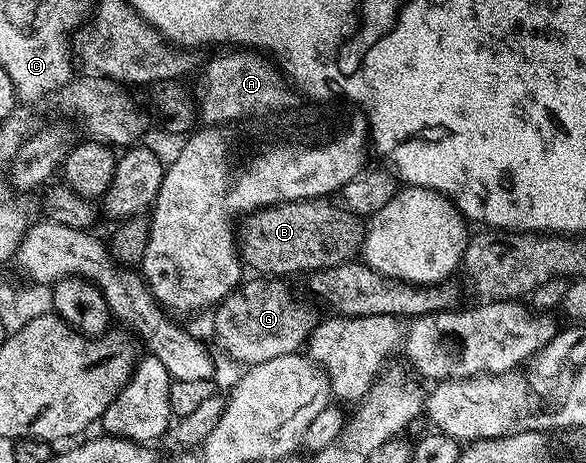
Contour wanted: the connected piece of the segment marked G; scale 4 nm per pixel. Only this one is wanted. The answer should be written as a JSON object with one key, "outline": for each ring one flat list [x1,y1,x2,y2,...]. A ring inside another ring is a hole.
{"outline":[[253,278,253,281,242,283,231,295,216,305,213,316,213,340,233,360,238,360,241,366,252,366,259,362,267,362,271,358,292,356,297,348,306,343,309,335,318,323,316,316,309,308,289,300,289,292,284,288,282,281,277,278]]}

